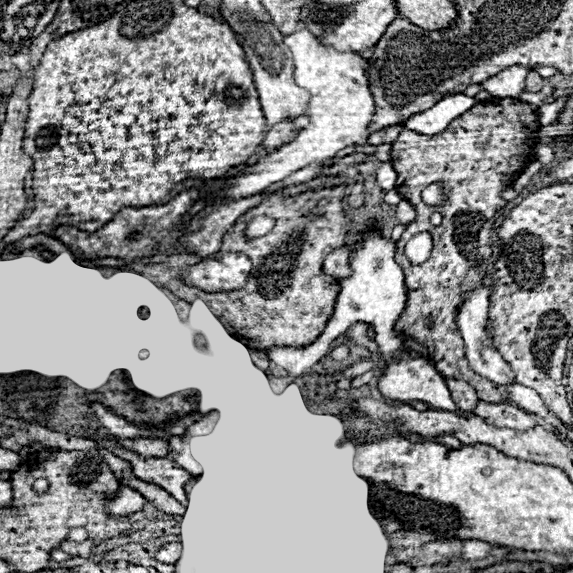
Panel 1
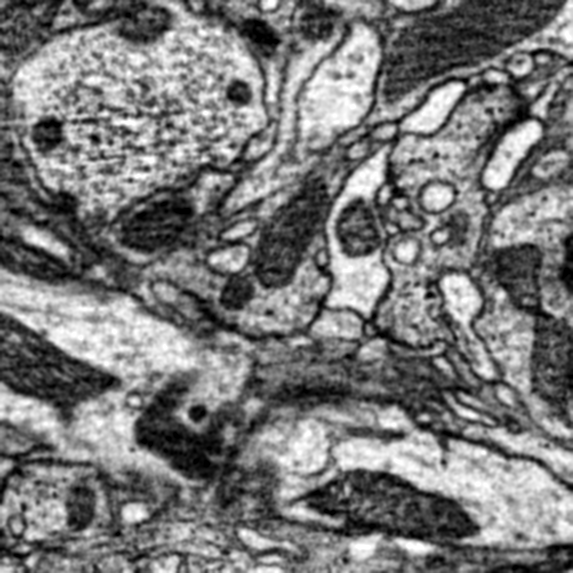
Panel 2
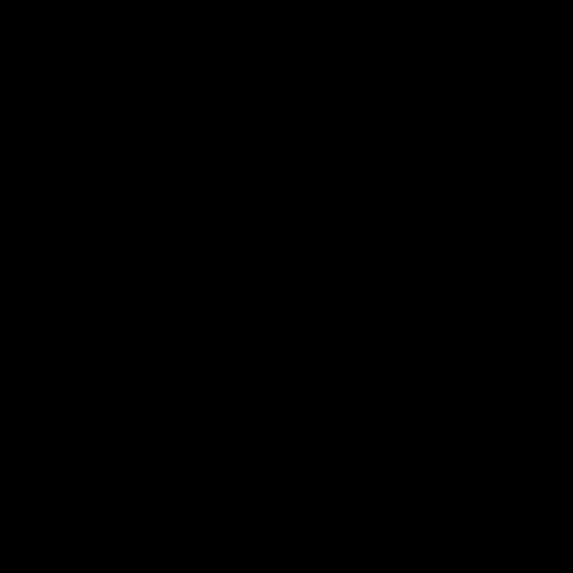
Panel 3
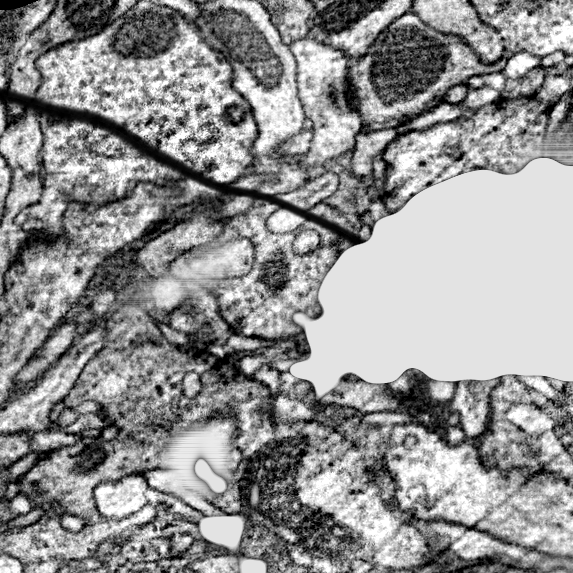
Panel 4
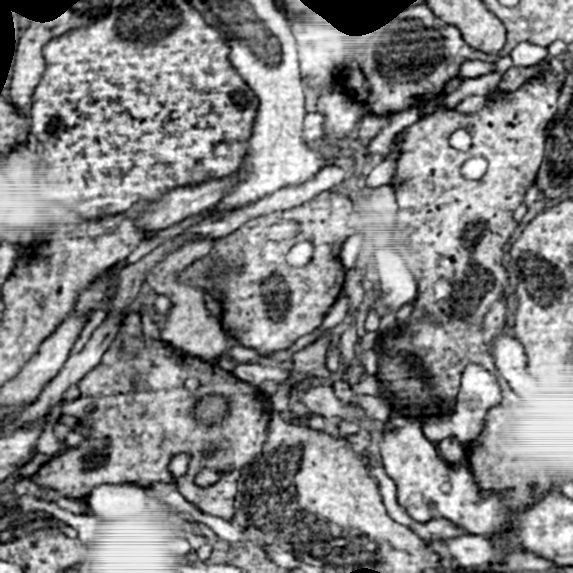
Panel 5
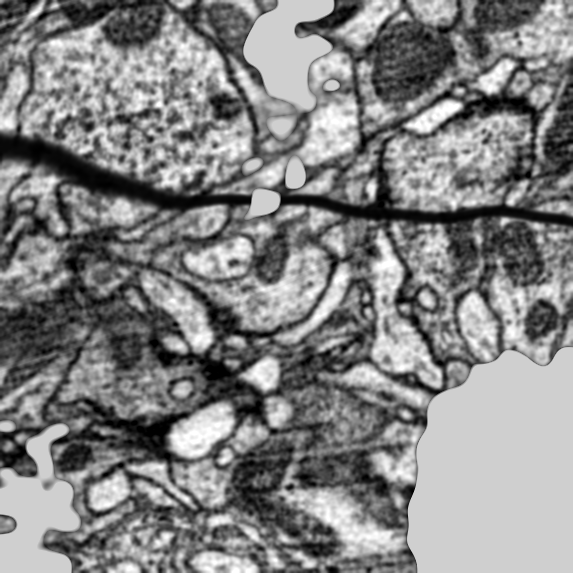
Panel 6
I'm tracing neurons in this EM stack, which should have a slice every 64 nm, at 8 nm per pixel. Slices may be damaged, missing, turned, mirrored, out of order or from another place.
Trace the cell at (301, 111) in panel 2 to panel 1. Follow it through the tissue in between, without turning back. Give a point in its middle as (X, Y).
(343, 104)

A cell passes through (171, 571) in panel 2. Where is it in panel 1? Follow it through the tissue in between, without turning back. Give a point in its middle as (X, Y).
(170, 553)

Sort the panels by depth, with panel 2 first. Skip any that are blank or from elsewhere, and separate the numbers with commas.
2, 1, 6, 4, 5

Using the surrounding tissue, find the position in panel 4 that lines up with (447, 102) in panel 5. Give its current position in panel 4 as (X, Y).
(443, 113)

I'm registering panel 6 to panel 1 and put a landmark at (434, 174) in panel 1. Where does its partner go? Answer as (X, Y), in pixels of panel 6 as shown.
(420, 186)

